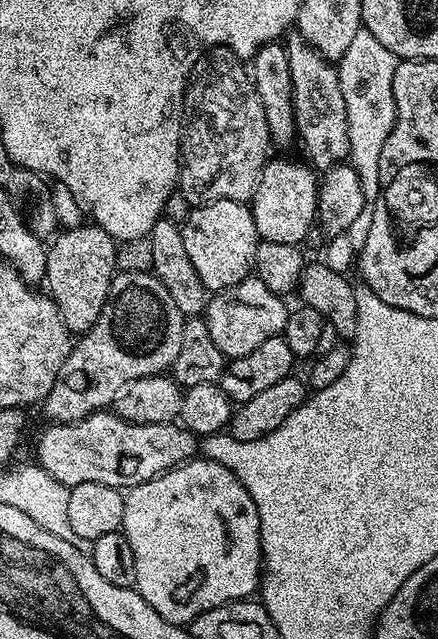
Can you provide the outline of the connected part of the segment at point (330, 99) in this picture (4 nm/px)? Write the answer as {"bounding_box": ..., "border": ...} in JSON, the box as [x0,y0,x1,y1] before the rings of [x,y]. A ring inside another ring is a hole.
{"bounding_box":[287,36,351,171],"border":[[[290,36],[287,48],[291,67],[295,127],[299,145],[305,148],[305,153],[309,156],[308,164],[317,171],[344,165],[348,158],[345,156],[349,153],[351,134],[347,127],[347,111],[337,74],[337,65],[326,61],[325,57],[316,53],[309,44],[302,41],[300,36]]]}

